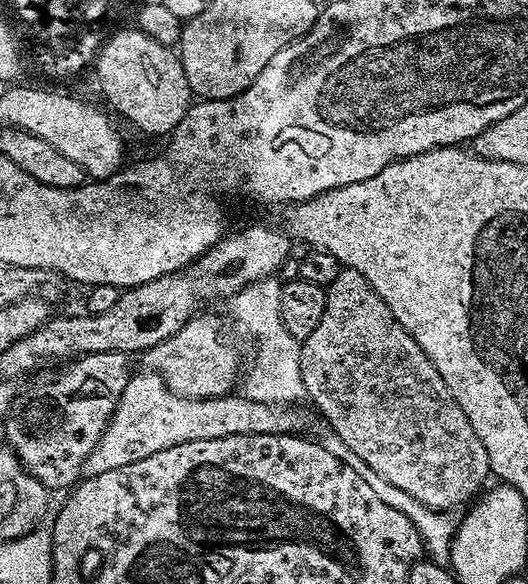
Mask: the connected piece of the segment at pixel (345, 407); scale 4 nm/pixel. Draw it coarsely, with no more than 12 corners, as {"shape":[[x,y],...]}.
{"shape":[[365,276],[326,287],[310,401],[431,510],[480,497],[485,444]]}

